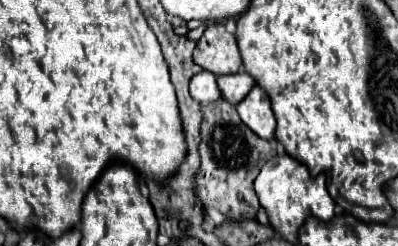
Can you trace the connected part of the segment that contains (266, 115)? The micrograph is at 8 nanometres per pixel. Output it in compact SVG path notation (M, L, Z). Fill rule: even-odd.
M254 86L248 96L236 106L240 118L244 120L246 126L250 126L252 132L256 132L260 138L274 138L274 128L276 128L276 118L270 106L268 94L260 88Z

